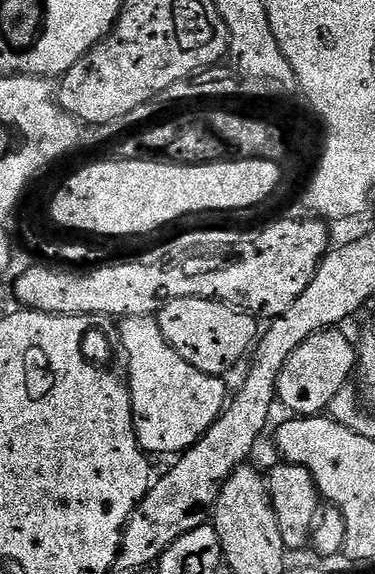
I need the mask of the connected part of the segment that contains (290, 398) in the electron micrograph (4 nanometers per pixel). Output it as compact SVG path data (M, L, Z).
M333 329L314 333L306 341L302 341L302 345L298 345L298 349L294 349L294 353L290 353L286 365L282 365L282 373L278 377L276 386L279 406L284 406L288 413L296 417L307 417L327 412L331 408L334 397L338 397L341 389L349 386L351 379L348 378L351 375L353 378L358 367L358 347L355 342L352 344L342 332L343 330Z

